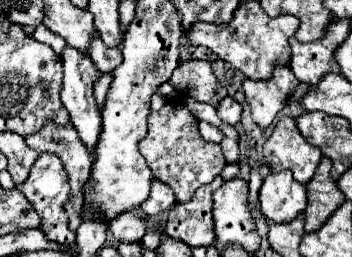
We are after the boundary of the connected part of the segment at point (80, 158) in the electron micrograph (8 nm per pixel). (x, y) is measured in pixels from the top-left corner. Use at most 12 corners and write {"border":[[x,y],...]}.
{"border":[[46,124],[24,138],[36,152],[56,154],[70,182],[64,210],[80,226],[82,188],[92,156],[72,124]]}

